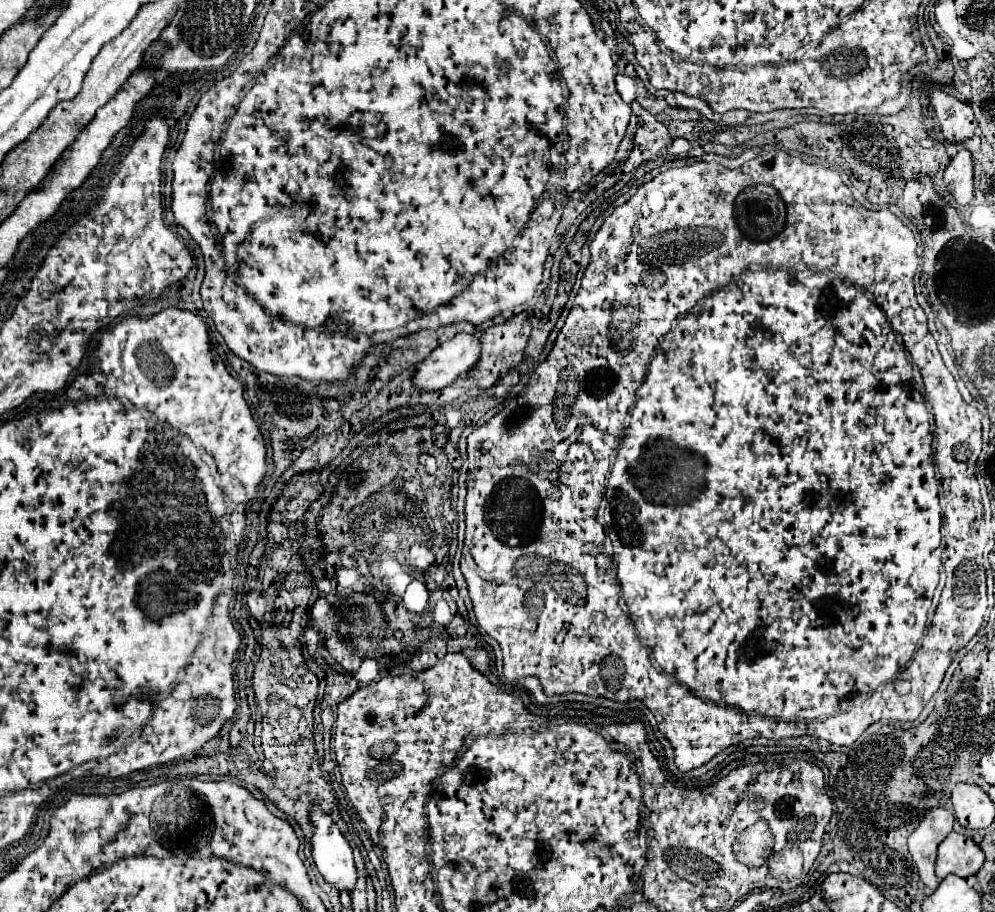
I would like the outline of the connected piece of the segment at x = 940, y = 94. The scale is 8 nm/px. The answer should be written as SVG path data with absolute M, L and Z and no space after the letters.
M927 84L923 88L923 94L929 98L929 104L941 124L947 142L963 142L973 136L977 120L969 104L957 100L955 96L945 92L939 84Z

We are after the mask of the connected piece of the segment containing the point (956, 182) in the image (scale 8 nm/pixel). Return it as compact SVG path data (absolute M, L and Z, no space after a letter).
M959 148L959 152L951 158L943 180L959 204L967 204L973 198L973 162L967 148Z

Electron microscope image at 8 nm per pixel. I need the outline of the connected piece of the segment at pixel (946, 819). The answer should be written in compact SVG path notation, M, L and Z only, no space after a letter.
M943 806L927 808L919 820L919 826L909 836L909 844L907 844L909 854L917 864L921 880L931 890L939 886L939 880L933 870L937 846L953 830L953 822L955 822L955 816L947 808Z

